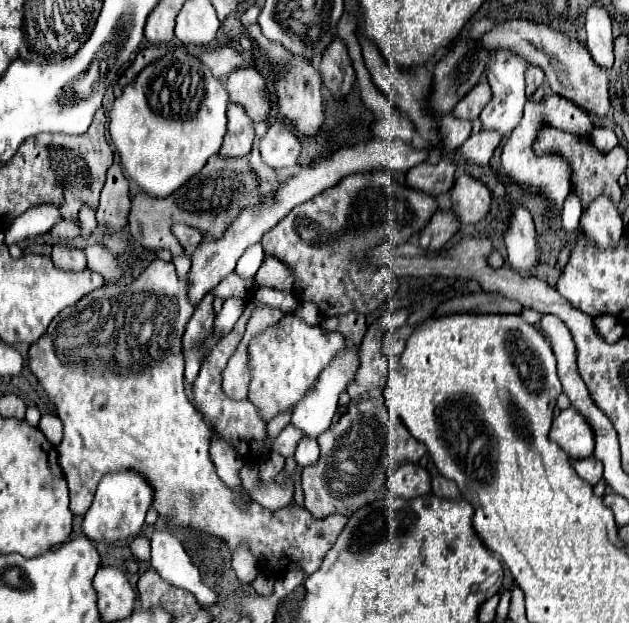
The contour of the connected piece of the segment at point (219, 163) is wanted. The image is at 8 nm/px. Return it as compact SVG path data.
M216 153L208 159L204 169L196 177L184 183L170 197L156 199L146 193L138 193L132 199L130 225L128 225L130 235L134 241L138 241L142 247L150 251L170 249L172 255L184 255L184 247L180 247L180 241L176 237L172 239L172 225L184 223L196 227L206 237L218 239L234 223L234 219L240 215L242 209L256 207L256 203L260 203L260 197L264 195L262 187L266 185L268 183L254 173L246 157L224 159L220 153Z

